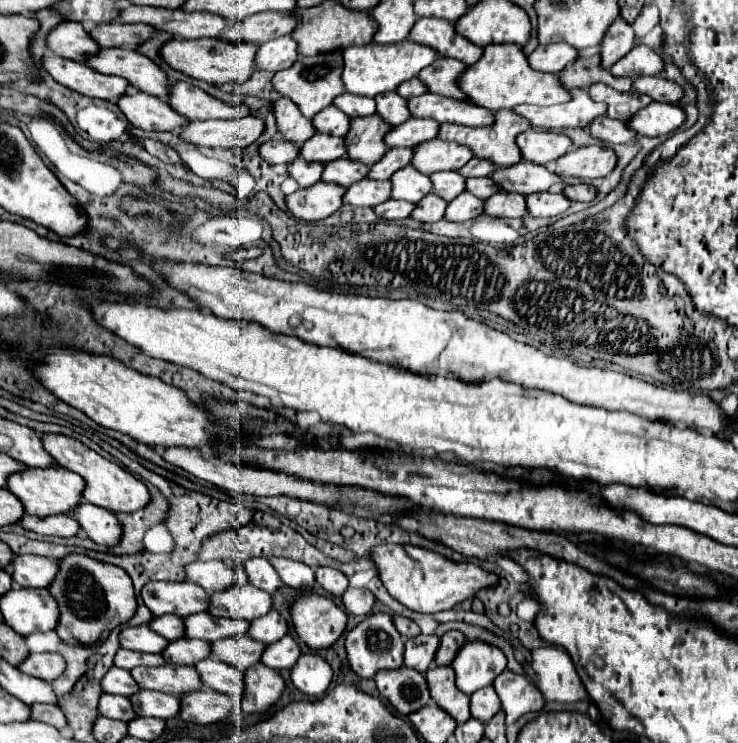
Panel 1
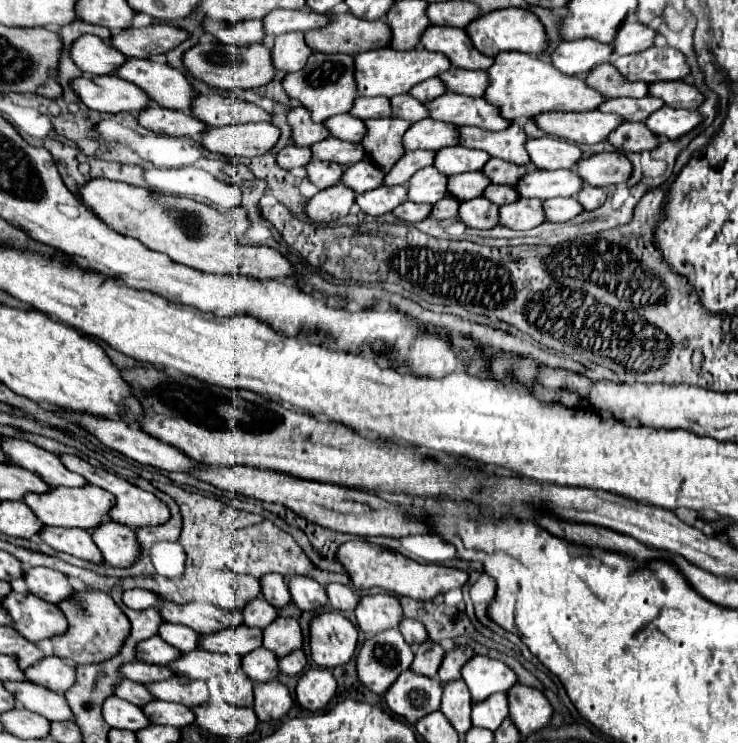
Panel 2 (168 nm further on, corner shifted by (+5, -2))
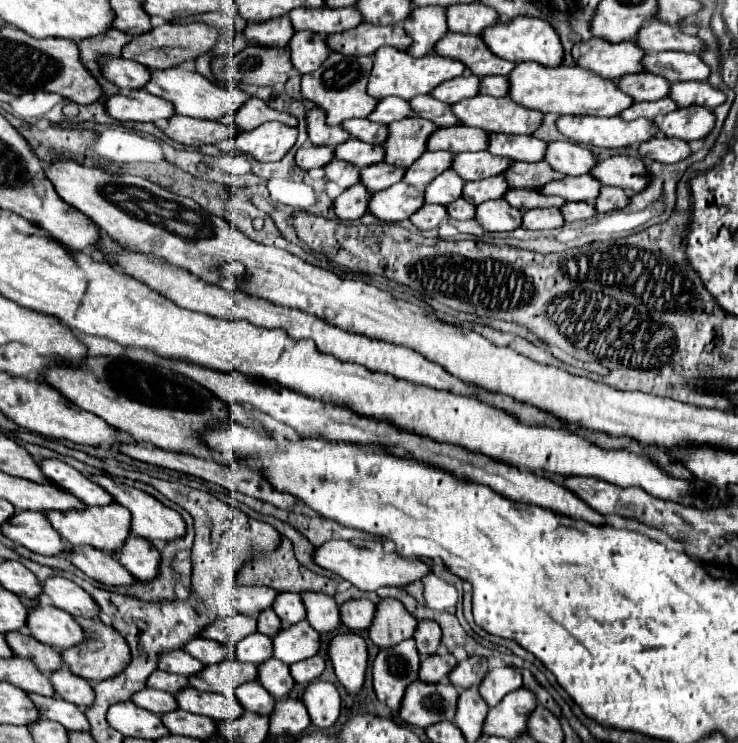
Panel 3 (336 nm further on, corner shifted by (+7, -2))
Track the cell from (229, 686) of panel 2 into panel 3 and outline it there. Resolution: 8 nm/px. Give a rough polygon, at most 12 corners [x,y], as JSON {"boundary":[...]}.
{"boundary":[[260,682],[242,684],[240,704],[254,714],[270,716],[274,696]]}

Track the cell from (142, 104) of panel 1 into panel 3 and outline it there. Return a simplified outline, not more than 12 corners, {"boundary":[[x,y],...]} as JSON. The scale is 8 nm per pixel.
{"boundary":[[172,116],[164,134],[184,146],[218,144],[238,134],[232,122]]}

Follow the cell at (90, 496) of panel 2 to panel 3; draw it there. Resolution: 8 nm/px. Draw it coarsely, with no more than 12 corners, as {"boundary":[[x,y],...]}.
{"boundary":[[112,502],[88,512],[50,512],[70,544],[120,552],[132,516]]}

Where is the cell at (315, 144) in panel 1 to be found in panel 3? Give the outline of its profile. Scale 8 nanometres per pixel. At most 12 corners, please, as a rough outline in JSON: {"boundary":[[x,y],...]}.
{"boundary":[[350,138],[336,158],[358,168],[384,160],[384,146]]}

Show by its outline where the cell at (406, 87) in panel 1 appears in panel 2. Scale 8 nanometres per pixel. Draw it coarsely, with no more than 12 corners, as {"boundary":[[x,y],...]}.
{"boundary":[[438,78],[416,84],[408,94],[420,102],[444,94]]}

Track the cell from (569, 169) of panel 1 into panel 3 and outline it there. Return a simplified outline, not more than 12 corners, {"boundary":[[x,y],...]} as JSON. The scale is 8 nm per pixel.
{"boundary":[[634,156],[598,160],[592,176],[604,186],[642,192],[650,184]]}

